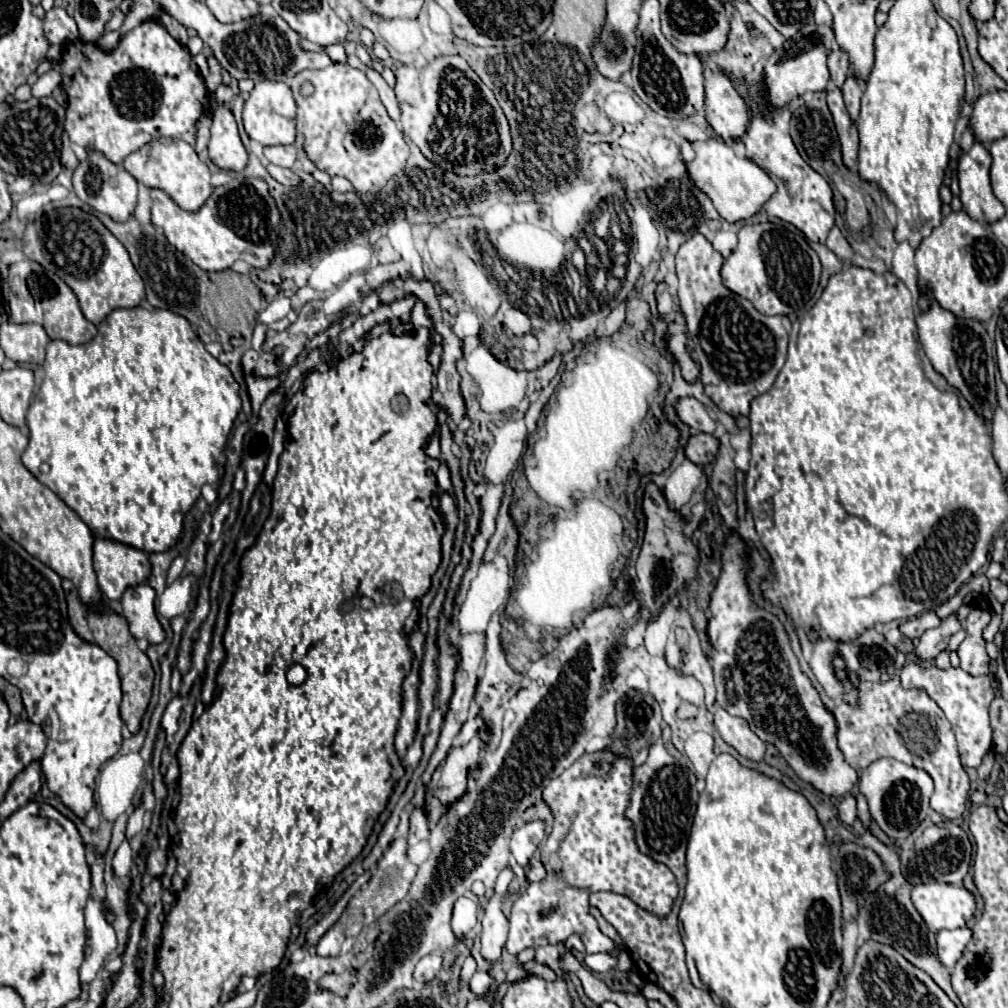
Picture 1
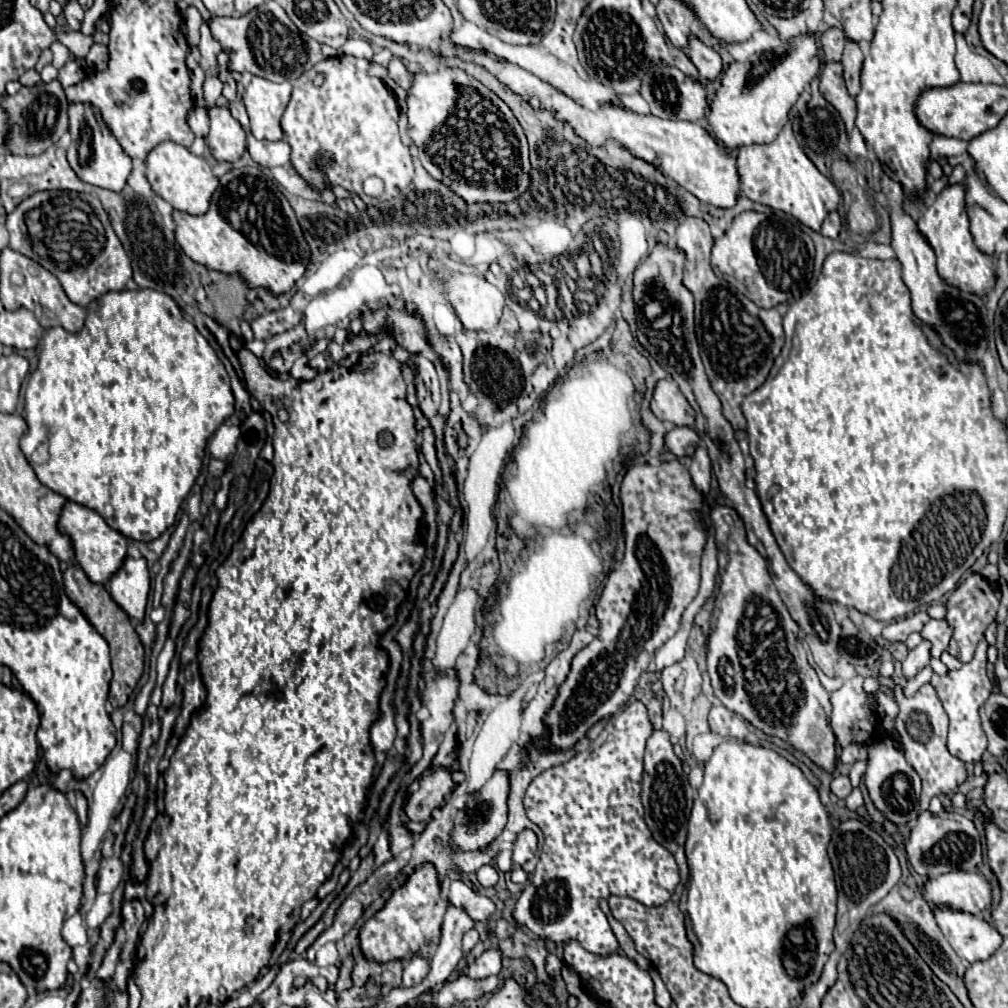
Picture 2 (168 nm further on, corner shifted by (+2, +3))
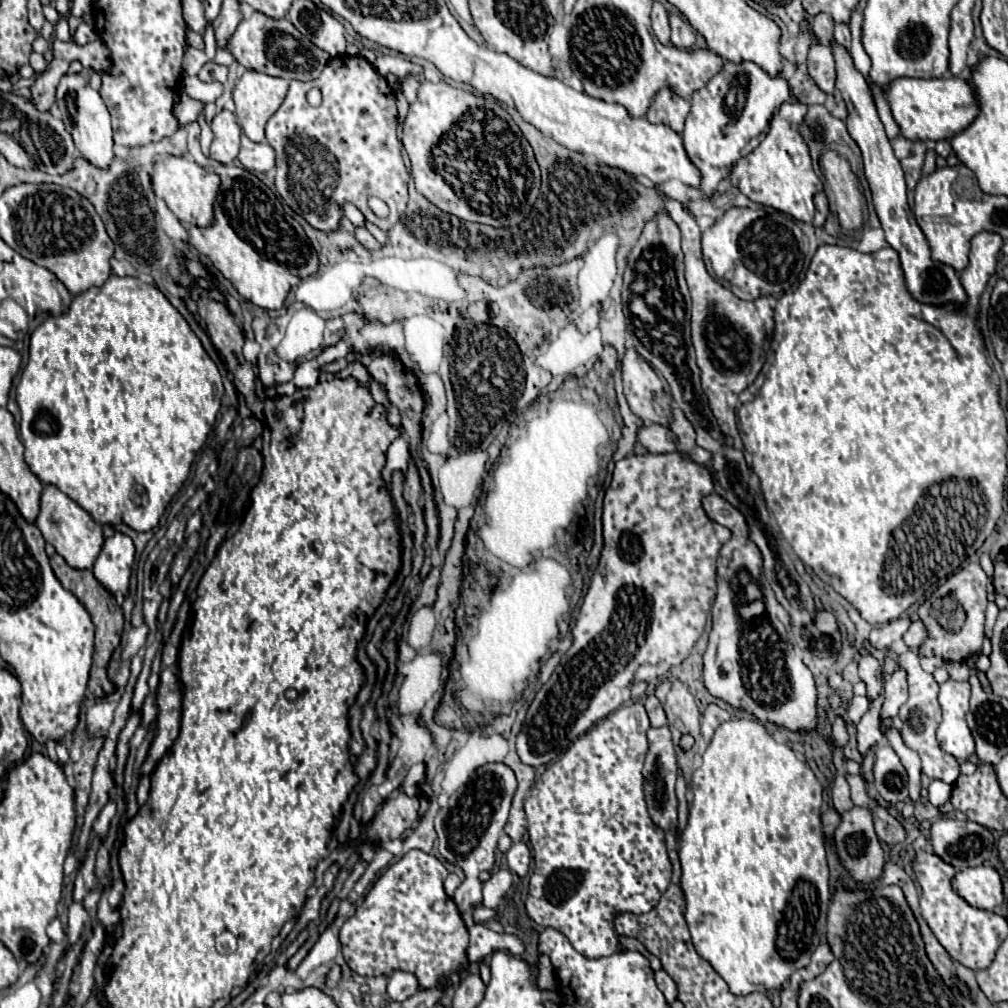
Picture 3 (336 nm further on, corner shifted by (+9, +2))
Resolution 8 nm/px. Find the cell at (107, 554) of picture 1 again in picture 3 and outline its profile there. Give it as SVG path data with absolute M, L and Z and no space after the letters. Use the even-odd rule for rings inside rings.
M45 485L41 493L41 513L37 517L37 527L41 529L45 541L51 543L71 567L93 569L105 543L103 529L97 521L93 521L93 517L83 507L79 507L73 499L69 499L65 493L55 489L53 485Z

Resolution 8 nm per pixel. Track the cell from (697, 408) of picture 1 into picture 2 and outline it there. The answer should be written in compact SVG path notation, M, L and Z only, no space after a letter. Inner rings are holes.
M664 378L654 386L654 394L650 400L650 410L658 420L662 420L665 429L671 430L678 426L694 426L694 410L688 400L682 396L678 384L674 380Z

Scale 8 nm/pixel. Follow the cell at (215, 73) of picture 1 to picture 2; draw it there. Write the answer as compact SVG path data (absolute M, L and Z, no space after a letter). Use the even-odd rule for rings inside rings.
M204 22L202 28L200 28L200 34L202 34L202 40L200 40L200 54L202 54L202 68L206 70L206 74L212 74L216 76L218 70L216 70L216 54L222 50L220 44L214 40L214 36L210 36L210 28L208 24Z

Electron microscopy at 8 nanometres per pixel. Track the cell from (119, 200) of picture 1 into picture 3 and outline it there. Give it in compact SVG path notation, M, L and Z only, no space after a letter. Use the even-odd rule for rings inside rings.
M83 69L75 75L63 75L57 87L57 107L61 111L61 121L65 123L67 133L73 137L73 143L81 157L91 163L93 167L107 171L115 159L113 155L113 133L111 133L111 119L107 107L103 105L97 91L89 87L89 71Z

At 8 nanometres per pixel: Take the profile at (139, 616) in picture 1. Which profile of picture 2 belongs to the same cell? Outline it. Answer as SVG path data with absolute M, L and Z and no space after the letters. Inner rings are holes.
M128 554L122 566L112 574L108 582L108 590L110 596L120 604L120 608L132 620L142 620L150 592L150 576L148 576L146 560L142 556L132 558Z

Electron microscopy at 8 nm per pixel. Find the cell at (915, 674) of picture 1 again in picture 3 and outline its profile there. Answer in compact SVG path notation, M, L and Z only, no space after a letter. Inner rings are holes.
M947 679L939 689L943 721L937 729L937 741L941 749L953 755L957 761L967 761L975 753L975 741L965 723L965 715L969 711L969 695L971 685L967 681Z

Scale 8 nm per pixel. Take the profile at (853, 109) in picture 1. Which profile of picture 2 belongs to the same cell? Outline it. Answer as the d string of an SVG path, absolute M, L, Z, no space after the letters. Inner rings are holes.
M846 40L844 46L844 54L842 54L842 64L844 64L844 80L846 80L846 88L852 96L856 96L860 92L860 72L862 72L862 50L856 42Z

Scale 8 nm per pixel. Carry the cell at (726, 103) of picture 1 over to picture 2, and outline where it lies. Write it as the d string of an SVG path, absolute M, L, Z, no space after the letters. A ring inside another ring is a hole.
M690 36L686 50L688 50L690 60L694 62L694 66L698 68L698 72L704 80L712 82L722 72L720 56L712 48L708 48L702 40L698 40L696 36Z

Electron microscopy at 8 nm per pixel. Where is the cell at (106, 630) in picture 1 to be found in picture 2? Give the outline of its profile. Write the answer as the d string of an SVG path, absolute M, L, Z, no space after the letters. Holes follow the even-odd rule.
M68 564L66 572L64 572L64 586L66 586L68 598L86 614L86 618L106 638L106 642L110 646L112 680L110 680L108 700L110 700L110 704L114 708L120 708L120 706L124 706L128 702L128 696L132 694L132 690L136 688L136 684L138 684L138 680L142 676L142 670L144 670L144 648L142 648L142 642L140 642L130 618L126 616L126 612L122 612L122 608L118 608L118 604L114 604L112 596L104 588L104 584L94 584L92 580L88 580L80 566Z

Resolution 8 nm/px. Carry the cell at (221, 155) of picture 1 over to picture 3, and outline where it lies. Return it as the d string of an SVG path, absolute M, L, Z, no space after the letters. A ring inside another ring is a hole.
M231 111L217 113L211 121L211 129L215 139L211 143L209 157L229 165L239 153L239 137L241 137L241 129L235 121L235 115Z

